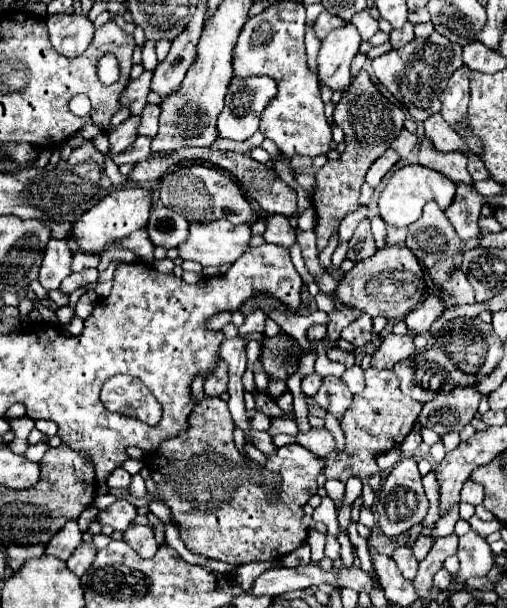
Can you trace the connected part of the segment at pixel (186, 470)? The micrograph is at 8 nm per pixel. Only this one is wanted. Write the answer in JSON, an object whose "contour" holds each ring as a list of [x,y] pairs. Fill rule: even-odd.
{"contour":[[[206,397],[202,405],[194,405],[190,427],[150,455],[150,467],[166,475],[166,483],[158,485],[158,493],[172,509],[172,517],[178,523],[186,547],[192,553],[226,563],[280,559],[300,547],[308,537],[308,529],[302,525],[302,507],[318,491],[316,477],[322,473],[324,461],[306,447],[292,443],[280,447],[274,455],[268,455],[266,465],[258,465],[256,461],[240,455],[232,437],[234,429],[236,425],[228,411],[228,403],[220,397]]]}

